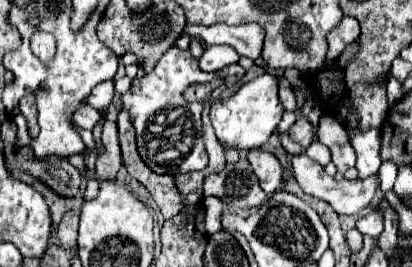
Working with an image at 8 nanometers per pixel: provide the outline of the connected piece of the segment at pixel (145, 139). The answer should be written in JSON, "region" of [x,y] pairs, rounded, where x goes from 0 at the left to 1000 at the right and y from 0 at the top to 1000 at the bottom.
{"region":[[[417,176],[379,236],[374,266],[320,303],[320,326],[296,356],[296,408],[311,416],[316,453],[330,483],[330,543],[345,603],[383,655],[413,648],[466,648],[500,633],[505,573],[490,521],[490,386],[456,386],[447,333],[466,311],[505,311],[519,288],[583,296],[592,258],[578,236],[553,243],[524,273],[495,273],[481,258],[481,228],[461,191]]]}

